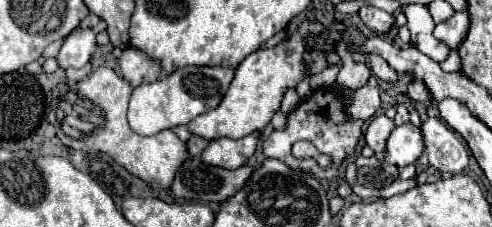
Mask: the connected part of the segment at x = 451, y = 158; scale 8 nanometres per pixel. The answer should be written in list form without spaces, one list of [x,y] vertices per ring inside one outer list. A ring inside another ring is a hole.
[[[431,116],[421,126],[429,164],[443,174],[461,174],[469,166],[469,150],[449,126]]]

